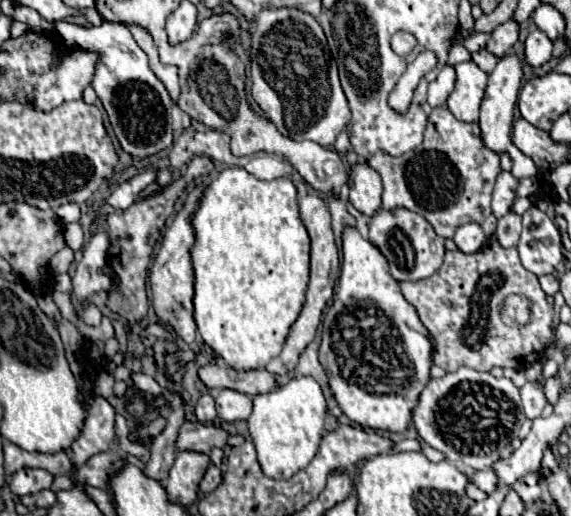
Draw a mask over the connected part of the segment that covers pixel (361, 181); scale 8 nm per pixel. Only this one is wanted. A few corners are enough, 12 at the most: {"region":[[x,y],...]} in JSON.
{"region":[[367,162],[349,172],[349,200],[365,216],[381,208],[381,176]]}

